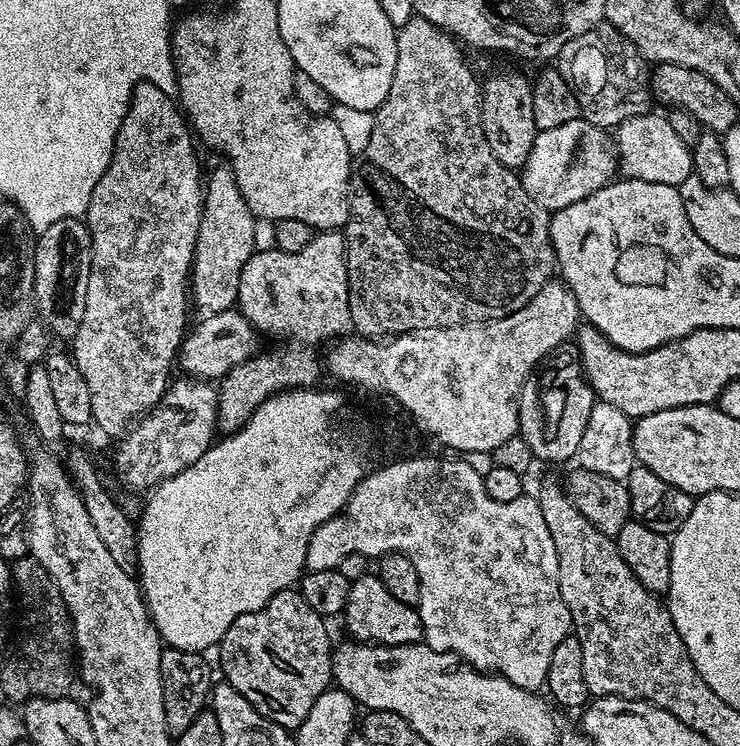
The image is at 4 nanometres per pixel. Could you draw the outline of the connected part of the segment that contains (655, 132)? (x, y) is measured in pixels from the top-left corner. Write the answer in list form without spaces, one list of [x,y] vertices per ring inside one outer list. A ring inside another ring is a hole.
[[[649,114],[630,118],[622,126],[623,132],[624,145],[618,148],[618,168],[627,179],[678,185],[693,173],[692,149],[689,144],[682,142],[682,138],[678,138],[667,115]]]

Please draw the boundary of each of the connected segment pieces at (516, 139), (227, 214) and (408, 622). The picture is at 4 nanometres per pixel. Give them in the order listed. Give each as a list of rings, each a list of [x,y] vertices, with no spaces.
[[[500,72],[497,76],[490,77],[488,81],[485,79],[482,84],[480,113],[486,142],[490,142],[494,158],[498,158],[498,162],[502,162],[502,166],[507,168],[513,170],[523,168],[537,134],[529,79],[519,76],[516,72]]]
[[[227,166],[207,173],[204,189],[204,205],[198,226],[198,238],[192,255],[190,273],[190,300],[201,308],[201,313],[221,312],[233,307],[238,298],[238,282],[242,278],[242,266],[256,251],[254,246],[254,222],[242,190],[234,178],[234,170]]]
[[[369,574],[352,581],[350,598],[342,613],[342,621],[348,627],[353,641],[373,644],[419,644],[424,638],[424,627],[420,613],[413,605],[398,602],[386,586],[382,586],[379,575]]]

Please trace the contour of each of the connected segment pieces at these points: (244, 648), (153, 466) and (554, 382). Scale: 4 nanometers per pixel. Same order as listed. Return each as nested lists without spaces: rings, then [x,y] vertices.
[[[287,588],[274,594],[266,602],[266,606],[234,618],[230,630],[226,630],[218,645],[220,668],[224,671],[223,679],[230,686],[234,686],[234,690],[238,690],[238,694],[242,694],[242,698],[246,698],[246,702],[250,702],[250,706],[258,710],[258,714],[270,718],[283,728],[289,730],[299,728],[302,722],[306,722],[310,706],[318,702],[318,698],[328,691],[334,680],[332,675],[334,643],[332,644],[331,638],[328,637],[328,628],[324,624],[327,624],[325,617],[310,610],[306,598],[302,598],[298,590]]]
[[[195,378],[173,379],[164,392],[164,397],[156,403],[151,412],[145,412],[139,420],[135,421],[123,433],[120,445],[116,448],[116,472],[120,475],[120,480],[128,490],[147,490],[153,485],[153,481],[158,483],[164,479],[169,479],[178,474],[189,461],[195,460],[206,454],[206,450],[211,448],[218,436],[218,398],[219,391],[207,380],[197,380]]]
[[[557,350],[545,356],[528,376],[520,391],[520,435],[537,461],[560,464],[572,460],[582,442],[590,410],[597,404],[575,351]]]

